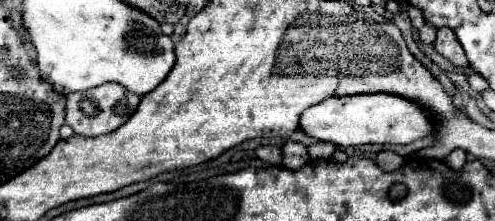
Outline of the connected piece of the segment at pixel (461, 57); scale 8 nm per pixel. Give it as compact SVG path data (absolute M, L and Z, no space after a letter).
M439 28L437 30L437 40L435 40L435 48L439 54L443 54L449 62L453 62L459 68L465 68L469 64L463 46L457 42L457 36L453 34L453 30L449 28Z

